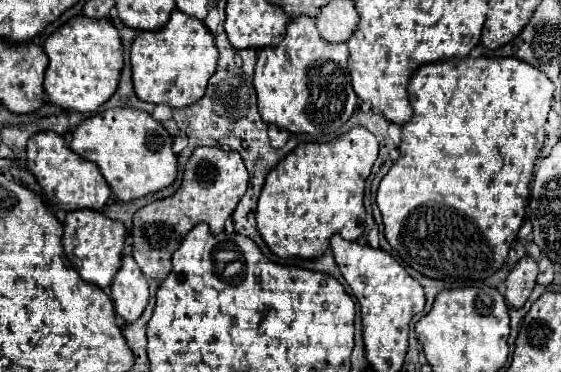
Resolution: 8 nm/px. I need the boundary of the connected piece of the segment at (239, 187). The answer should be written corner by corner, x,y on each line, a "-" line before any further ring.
221,145
197,147
187,159
185,175
179,189
167,199
157,199
141,207
133,215
131,247
133,247
133,259
137,261
141,271
147,277
161,283
165,275
171,271
171,255
177,251
189,229
205,221
213,233
221,233
225,221
231,217
233,209
237,207
237,201
241,199
241,195
245,195
247,181
249,175
237,151
225,149

